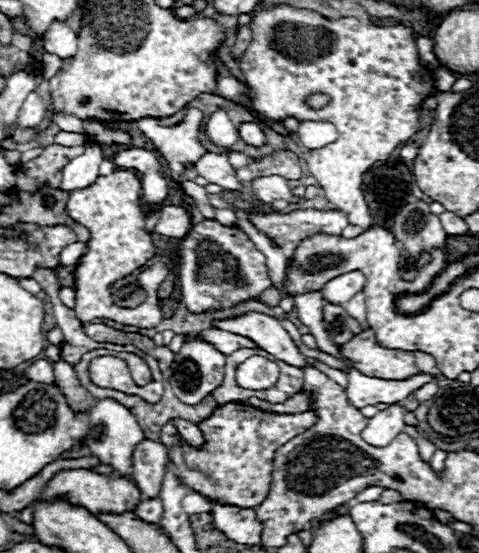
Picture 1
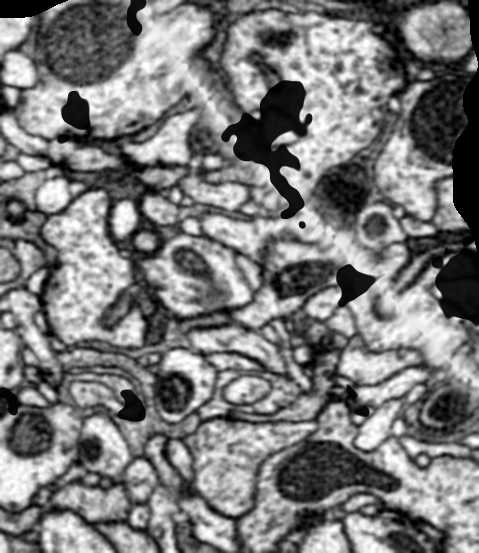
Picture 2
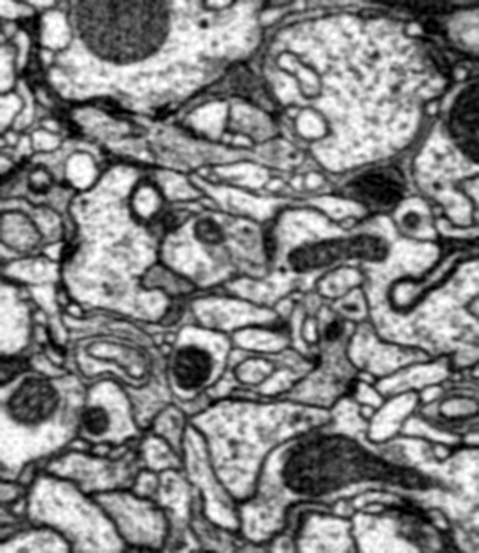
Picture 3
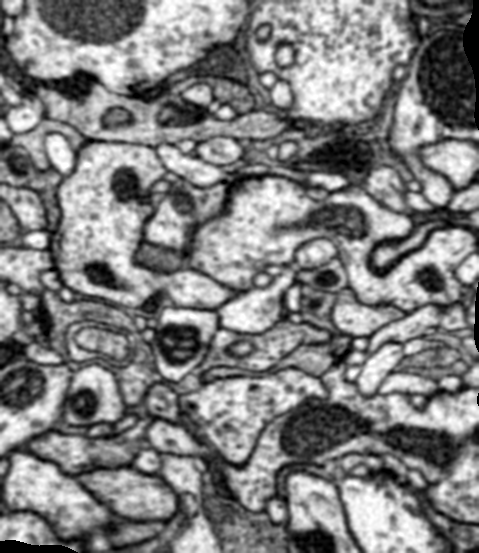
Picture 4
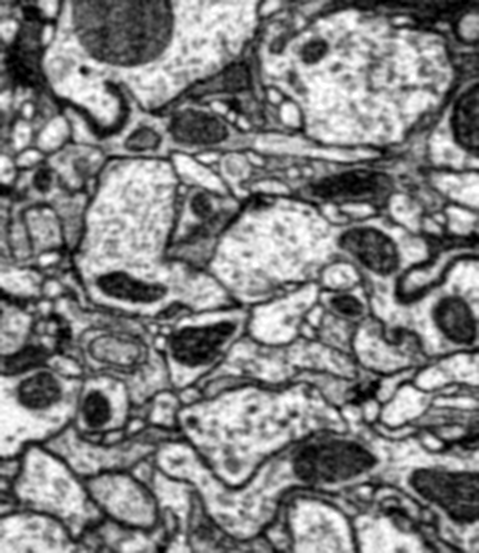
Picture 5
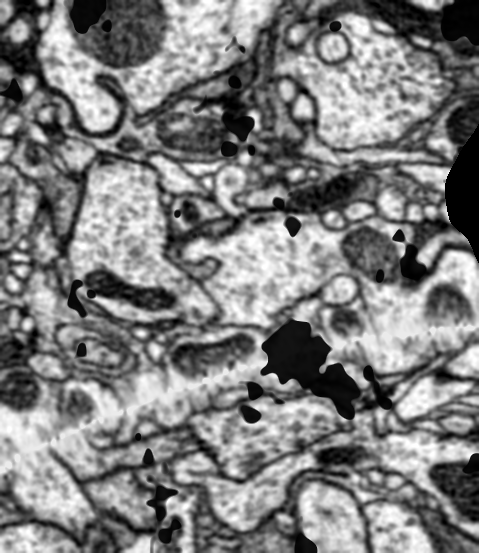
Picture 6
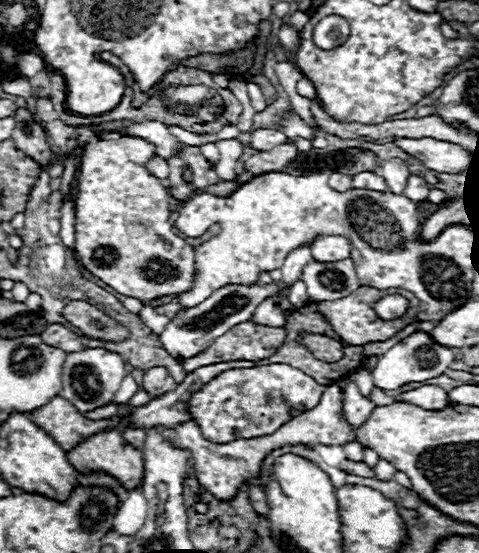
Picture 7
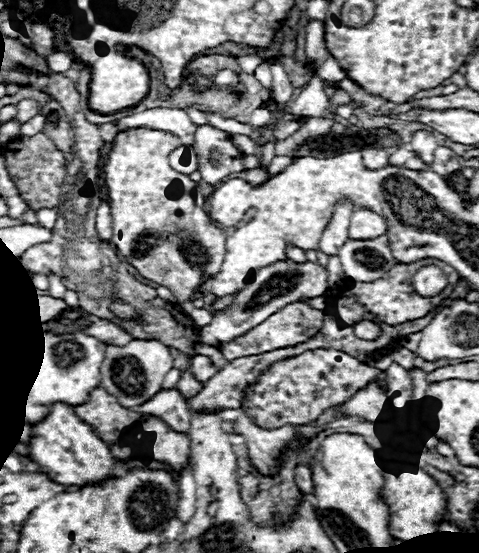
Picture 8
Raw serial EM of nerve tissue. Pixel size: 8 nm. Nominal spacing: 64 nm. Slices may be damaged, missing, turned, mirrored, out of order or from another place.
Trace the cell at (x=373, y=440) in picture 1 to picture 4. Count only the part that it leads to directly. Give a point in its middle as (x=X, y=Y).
(x=377, y=367)

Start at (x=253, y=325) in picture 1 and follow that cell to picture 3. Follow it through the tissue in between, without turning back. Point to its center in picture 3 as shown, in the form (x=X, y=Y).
(x=307, y=245)

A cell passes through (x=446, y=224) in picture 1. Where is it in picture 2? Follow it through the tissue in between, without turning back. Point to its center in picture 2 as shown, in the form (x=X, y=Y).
(x=417, y=229)

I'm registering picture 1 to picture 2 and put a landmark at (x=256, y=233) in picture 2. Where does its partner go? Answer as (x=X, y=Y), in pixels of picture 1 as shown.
(x=284, y=221)

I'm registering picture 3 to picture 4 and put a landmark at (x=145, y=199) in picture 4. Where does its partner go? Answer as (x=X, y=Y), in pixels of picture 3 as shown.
(x=165, y=218)

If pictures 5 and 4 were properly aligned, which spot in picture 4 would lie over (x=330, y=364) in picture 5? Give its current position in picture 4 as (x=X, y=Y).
(x=310, y=340)

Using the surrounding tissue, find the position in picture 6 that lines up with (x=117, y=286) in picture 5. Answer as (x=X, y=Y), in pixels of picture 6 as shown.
(x=105, y=286)

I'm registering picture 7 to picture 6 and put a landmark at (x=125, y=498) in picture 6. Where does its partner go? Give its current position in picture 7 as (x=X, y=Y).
(x=114, y=466)

